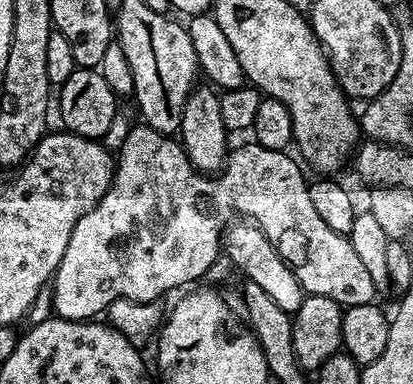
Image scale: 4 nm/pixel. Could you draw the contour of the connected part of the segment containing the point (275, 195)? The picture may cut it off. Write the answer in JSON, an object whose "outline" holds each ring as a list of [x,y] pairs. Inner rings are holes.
{"outline":[[[129,126],[126,141],[118,149],[112,187],[81,217],[70,233],[70,245],[66,245],[66,253],[62,253],[62,261],[50,280],[52,303],[56,306],[55,318],[82,323],[89,317],[103,316],[106,309],[117,301],[152,305],[159,300],[156,299],[159,295],[175,287],[192,285],[187,283],[202,278],[211,269],[216,254],[221,254],[222,232],[233,218],[232,211],[237,211],[240,214],[237,216],[255,223],[264,232],[307,294],[330,297],[341,308],[366,305],[377,298],[374,281],[370,281],[370,273],[366,273],[358,253],[354,253],[354,245],[350,245],[348,236],[334,233],[334,229],[318,217],[314,204],[310,202],[309,180],[304,179],[300,172],[301,164],[295,158],[292,160],[288,151],[271,151],[249,141],[245,147],[237,151],[235,148],[227,156],[219,174],[213,177],[193,167],[183,146],[175,138],[158,133],[150,126],[139,126]]]}

